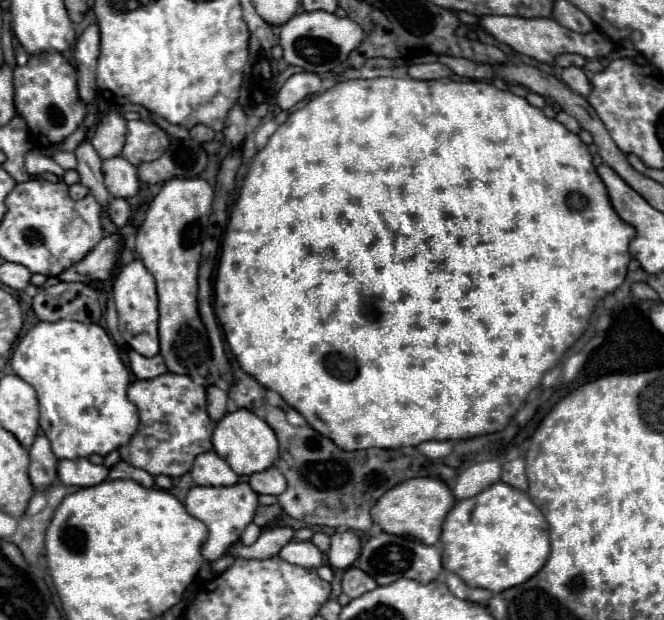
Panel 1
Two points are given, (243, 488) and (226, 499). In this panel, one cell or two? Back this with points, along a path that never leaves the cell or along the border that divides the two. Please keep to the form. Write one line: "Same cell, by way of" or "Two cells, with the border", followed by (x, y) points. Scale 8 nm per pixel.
Same cell, by way of (234, 493)

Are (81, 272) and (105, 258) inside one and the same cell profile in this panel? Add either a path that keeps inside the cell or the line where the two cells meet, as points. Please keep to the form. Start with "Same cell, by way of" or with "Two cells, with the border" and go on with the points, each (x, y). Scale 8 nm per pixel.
Same cell, by way of (94, 267)

